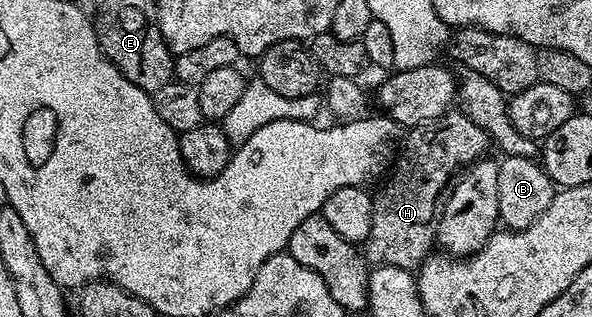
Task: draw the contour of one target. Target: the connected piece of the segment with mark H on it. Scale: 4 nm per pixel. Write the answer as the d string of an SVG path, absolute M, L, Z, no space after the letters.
M448 112L437 116L437 120L410 127L393 169L382 183L383 191L376 193L371 203L373 216L365 243L368 263L418 271L436 245L435 233L457 175L484 157L487 146L486 131L460 112Z

